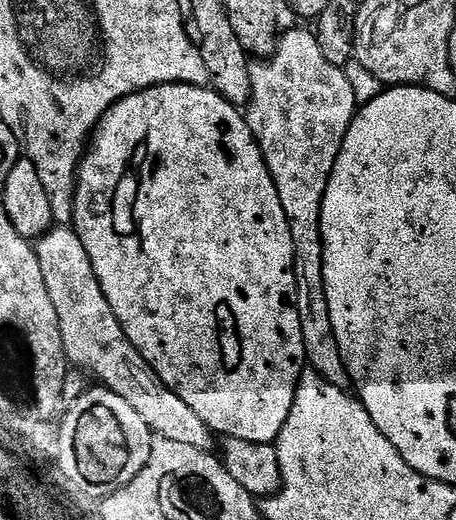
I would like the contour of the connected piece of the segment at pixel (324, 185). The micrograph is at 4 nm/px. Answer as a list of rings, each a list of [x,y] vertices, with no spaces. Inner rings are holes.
[[[290,28],[287,32],[285,29],[281,33],[278,49],[275,50],[273,56],[255,59],[250,65],[250,73],[252,74],[252,98],[250,103],[245,105],[244,115],[252,134],[256,138],[256,142],[260,146],[264,162],[272,174],[272,182],[276,182],[276,194],[280,194],[280,206],[284,206],[284,214],[288,214],[288,226],[292,230],[292,242],[294,243],[294,273],[296,274],[296,298],[298,299],[298,313],[300,314],[300,334],[304,334],[306,362],[309,371],[320,374],[320,378],[332,382],[332,386],[349,389],[351,387],[350,375],[344,366],[344,358],[340,358],[340,346],[336,342],[336,334],[332,330],[332,314],[328,314],[328,294],[324,294],[324,250],[322,249],[322,235],[320,234],[320,214],[322,213],[324,194],[328,190],[330,175],[336,166],[336,158],[340,154],[340,146],[348,134],[348,126],[352,126],[354,113],[358,111],[360,106],[356,102],[356,94],[352,94],[352,86],[348,82],[345,71],[332,66],[332,62],[328,62],[328,58],[324,58],[324,53],[320,51],[320,42],[317,35],[311,29],[310,32],[306,28]]]

